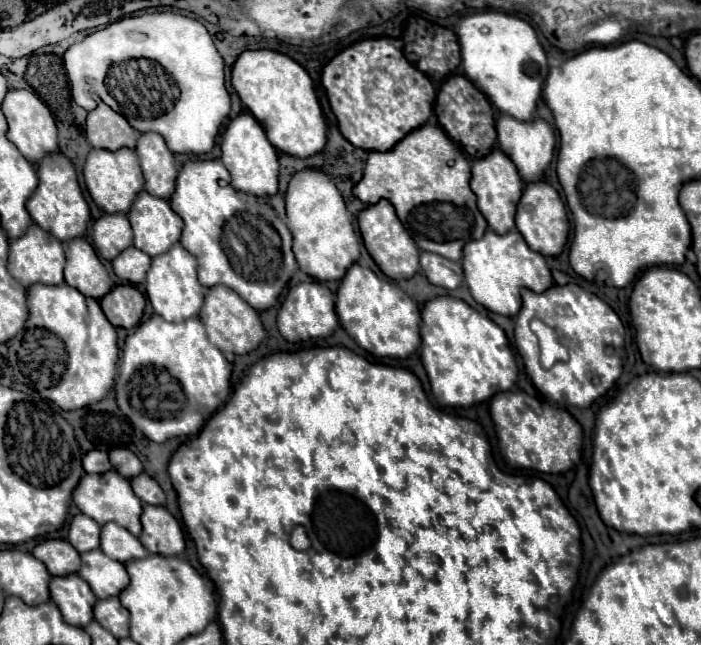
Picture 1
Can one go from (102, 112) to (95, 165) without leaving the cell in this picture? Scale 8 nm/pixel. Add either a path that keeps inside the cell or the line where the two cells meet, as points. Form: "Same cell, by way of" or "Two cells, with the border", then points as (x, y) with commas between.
Two cells, with the border (92, 148), (106, 149), (107, 151), (118, 151), (119, 149), (126, 147), (135, 150)

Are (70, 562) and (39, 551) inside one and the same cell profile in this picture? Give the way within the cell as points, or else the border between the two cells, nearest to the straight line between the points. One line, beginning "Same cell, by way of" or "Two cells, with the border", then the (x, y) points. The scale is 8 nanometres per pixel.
Same cell, by way of (60, 559), (52, 548)

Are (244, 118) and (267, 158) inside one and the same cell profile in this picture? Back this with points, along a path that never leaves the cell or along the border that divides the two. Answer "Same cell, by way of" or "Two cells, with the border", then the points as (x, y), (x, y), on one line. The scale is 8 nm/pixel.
Same cell, by way of (240, 144), (255, 154)

